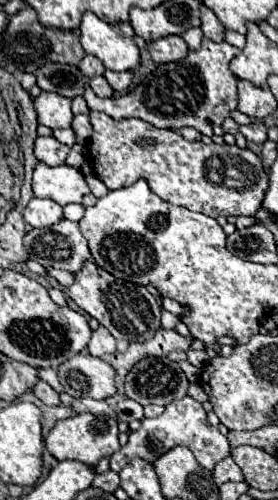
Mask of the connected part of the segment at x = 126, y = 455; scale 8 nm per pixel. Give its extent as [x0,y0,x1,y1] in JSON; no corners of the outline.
[111,396,229,472]

